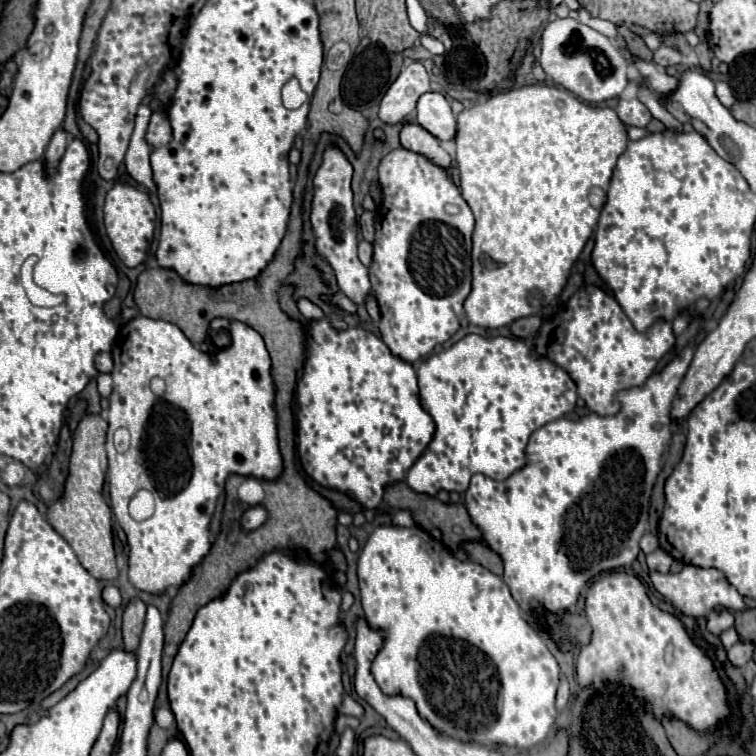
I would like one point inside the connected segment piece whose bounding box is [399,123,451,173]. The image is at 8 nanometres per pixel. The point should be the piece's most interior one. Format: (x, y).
(413, 137)

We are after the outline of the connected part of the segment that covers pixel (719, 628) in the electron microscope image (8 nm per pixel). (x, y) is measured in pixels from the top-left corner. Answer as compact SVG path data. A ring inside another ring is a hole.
M717 607L707 615L707 629L711 633L717 633L717 635L727 631L729 627L733 627L733 623L735 623L733 613L729 609L723 609L723 607Z

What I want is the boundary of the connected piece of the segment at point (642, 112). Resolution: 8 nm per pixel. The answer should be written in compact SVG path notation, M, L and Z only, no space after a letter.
M621 99L617 105L617 115L625 125L635 125L635 127L645 127L651 121L649 109L639 99L631 99L631 101Z

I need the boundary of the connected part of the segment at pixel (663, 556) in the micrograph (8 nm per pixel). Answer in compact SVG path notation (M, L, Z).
M657 549L657 551L653 551L653 553L649 553L649 555L647 555L647 565L649 565L649 569L651 569L651 571L667 573L667 571L669 571L669 567L671 567L671 563L673 563L671 555L669 555L669 553L665 553L663 549Z

